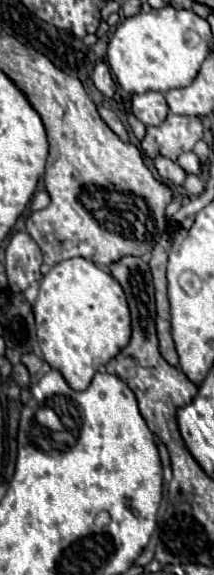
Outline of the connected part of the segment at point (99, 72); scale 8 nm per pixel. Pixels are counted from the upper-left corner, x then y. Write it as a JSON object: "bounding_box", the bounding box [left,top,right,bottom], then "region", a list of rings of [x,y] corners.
{"bounding_box":[93,62,117,96],"region":[[[99,62],[95,68],[93,68],[93,84],[97,86],[97,90],[99,92],[103,92],[105,96],[115,96],[115,90],[117,90],[117,86],[115,86],[115,82],[113,82],[113,76],[111,76],[111,72],[109,72],[109,66],[105,64],[105,62]]]}

